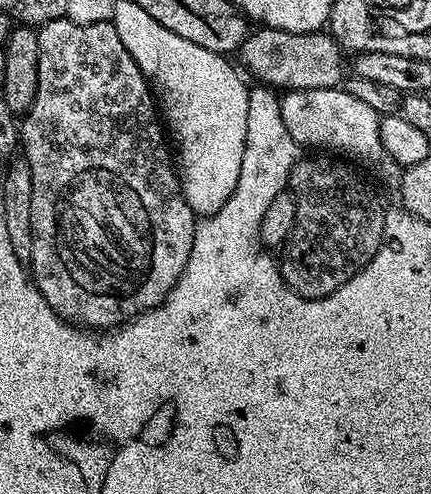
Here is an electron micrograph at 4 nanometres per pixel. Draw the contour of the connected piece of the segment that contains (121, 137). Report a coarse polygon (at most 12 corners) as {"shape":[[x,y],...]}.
{"shape":[[112,21],[40,26],[31,276],[112,331],[195,214]]}

